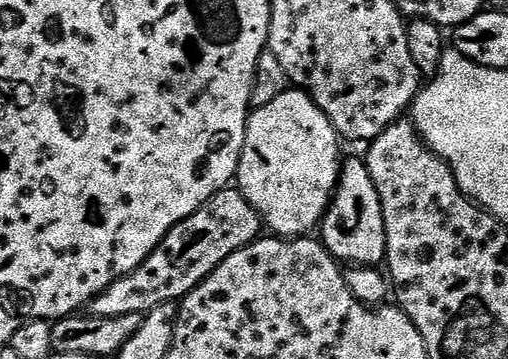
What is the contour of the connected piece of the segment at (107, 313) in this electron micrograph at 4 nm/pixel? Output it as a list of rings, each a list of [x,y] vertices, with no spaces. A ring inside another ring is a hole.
[[[240,189],[220,190],[190,218],[184,218],[178,226],[171,228],[171,232],[167,232],[167,236],[153,249],[143,265],[118,282],[112,282],[108,290],[98,294],[91,303],[92,317],[110,318],[128,314],[145,316],[148,310],[157,310],[168,302],[176,303],[184,299],[205,277],[215,272],[217,266],[227,260],[227,256],[257,241],[262,230],[261,215],[255,208],[251,208]]]

